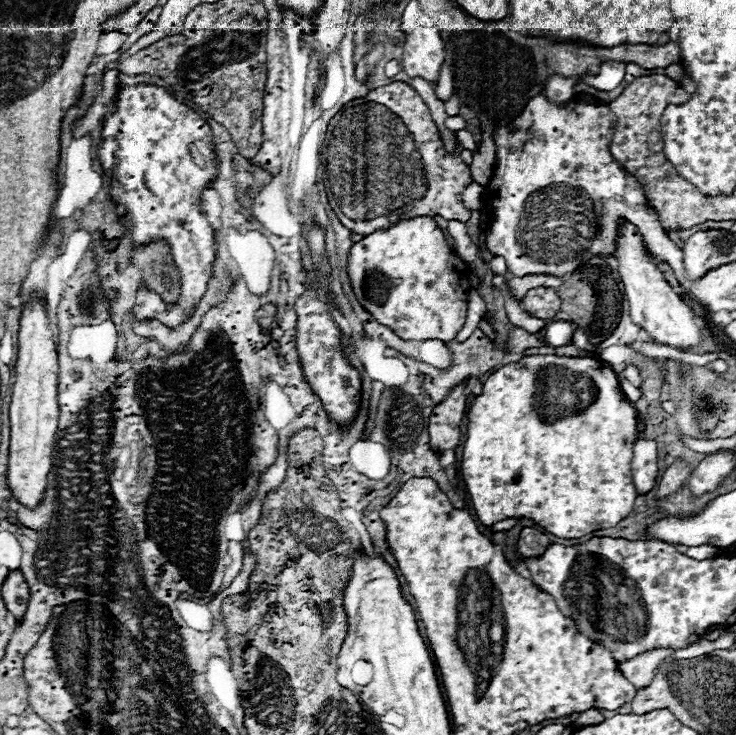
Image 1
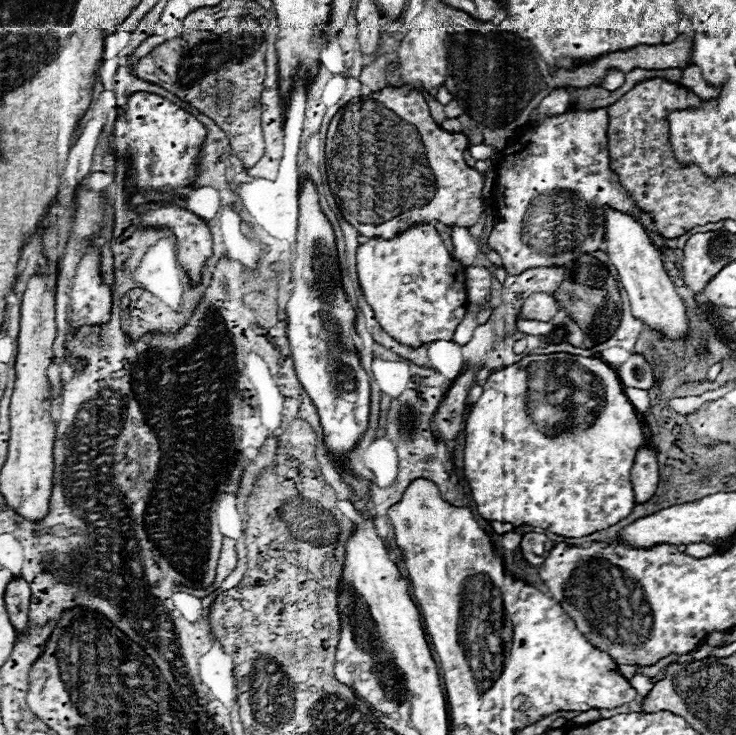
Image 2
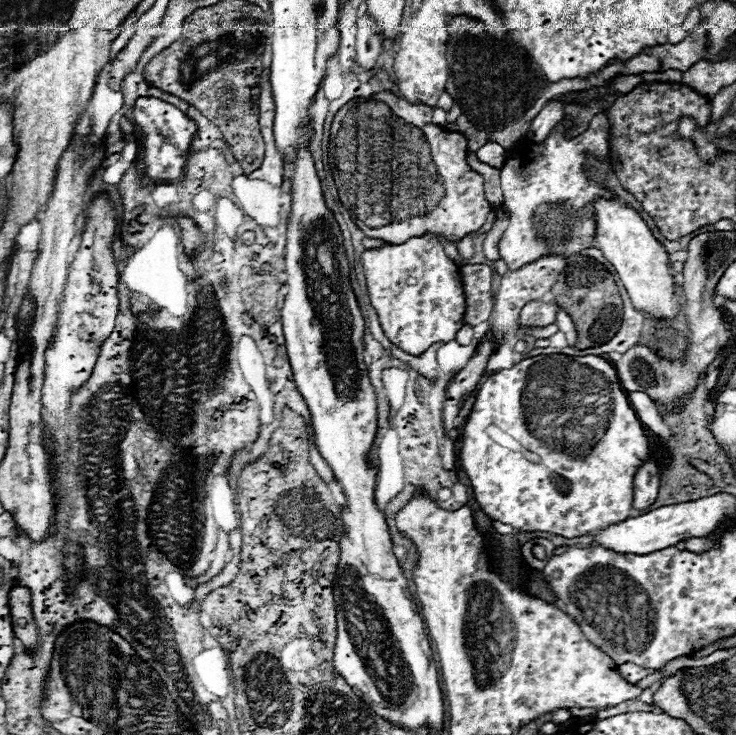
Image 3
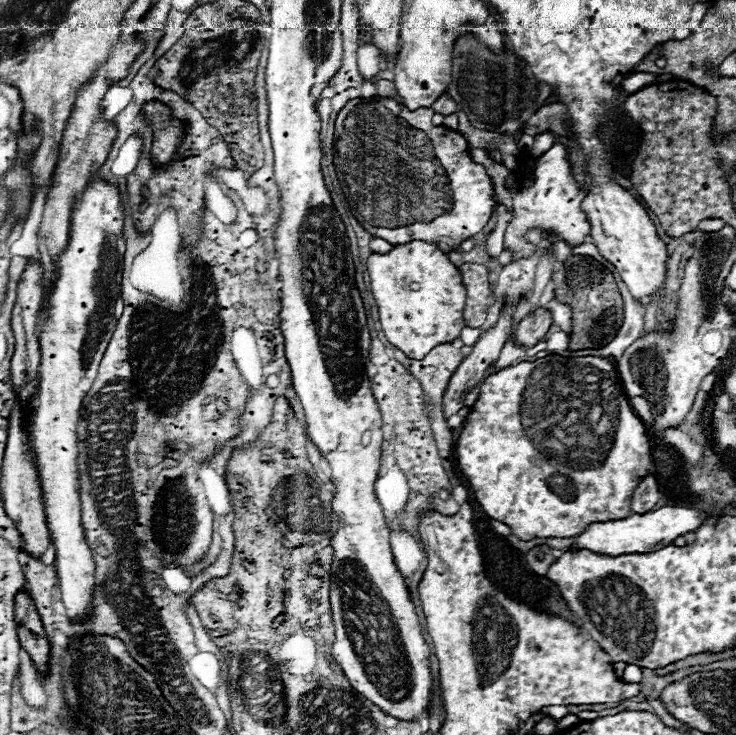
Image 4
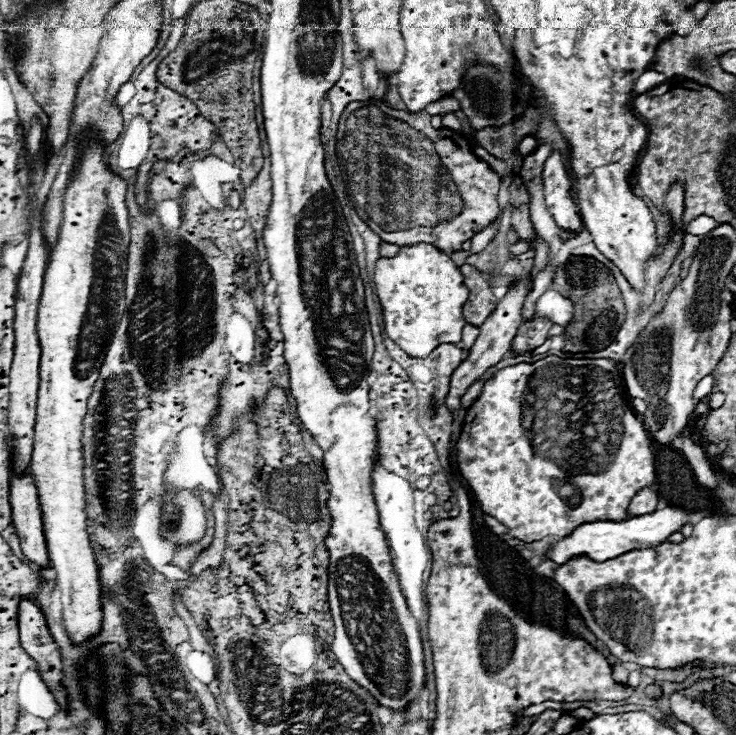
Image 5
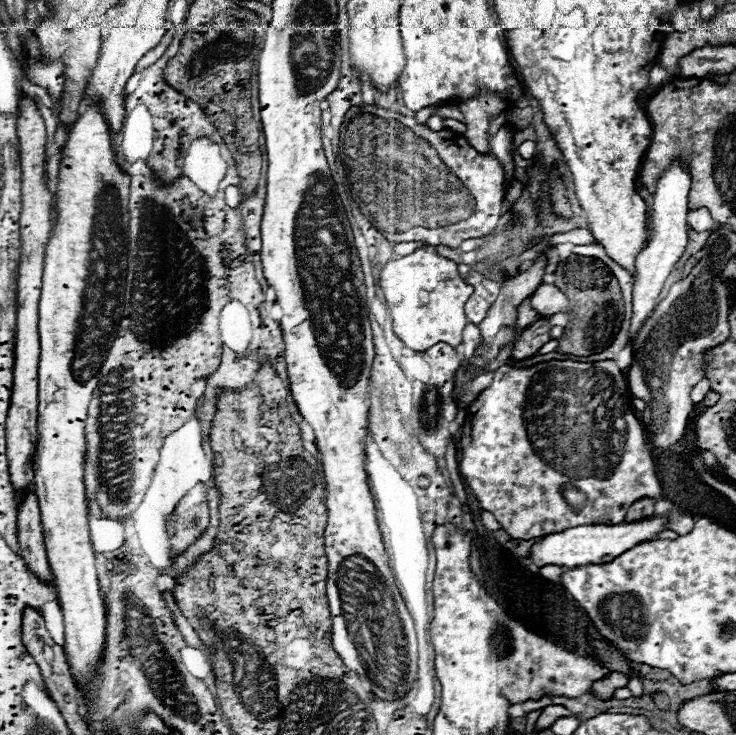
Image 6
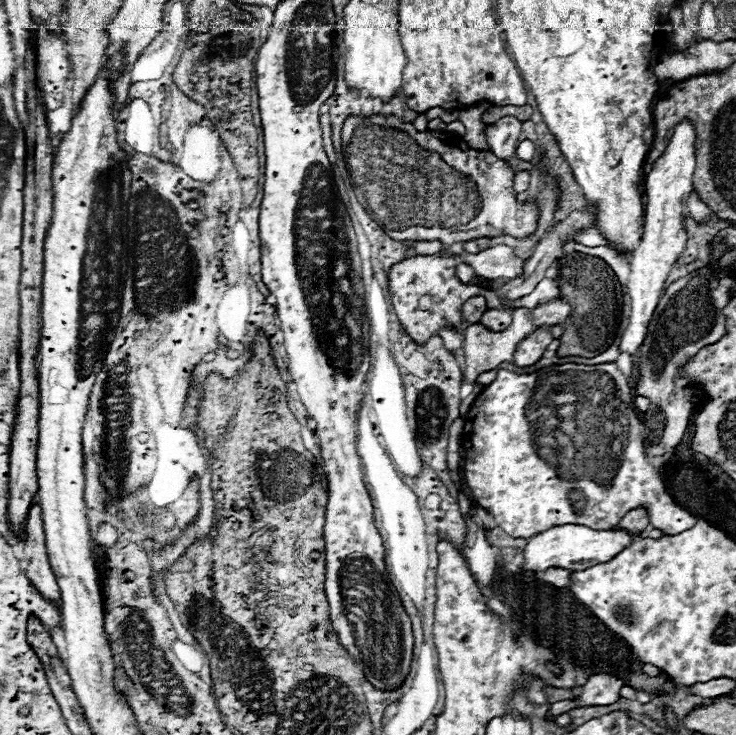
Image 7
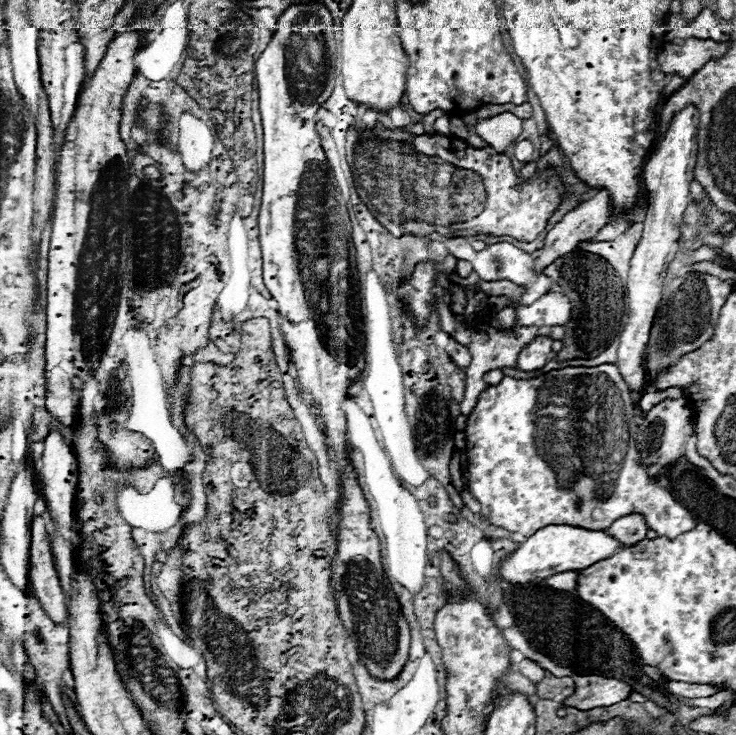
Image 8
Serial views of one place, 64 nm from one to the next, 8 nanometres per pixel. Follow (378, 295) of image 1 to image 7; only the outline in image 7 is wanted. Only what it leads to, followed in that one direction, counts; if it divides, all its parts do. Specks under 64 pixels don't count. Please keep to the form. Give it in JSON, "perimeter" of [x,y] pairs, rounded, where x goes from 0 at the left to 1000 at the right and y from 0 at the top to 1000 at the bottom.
{"perimeter":[[[560,348],[541,359],[533,359],[527,367],[527,397],[530,411],[535,416],[535,424],[543,435],[543,444],[549,452],[560,460],[565,468],[579,468],[587,457],[598,457],[611,479],[620,482],[620,476],[628,473],[628,449],[633,444],[633,435],[628,433],[628,414],[647,403],[659,403],[662,416],[668,419],[685,419],[689,408],[681,407],[674,397],[658,392],[649,392],[644,386],[628,386],[620,378],[620,351],[614,348]]]}

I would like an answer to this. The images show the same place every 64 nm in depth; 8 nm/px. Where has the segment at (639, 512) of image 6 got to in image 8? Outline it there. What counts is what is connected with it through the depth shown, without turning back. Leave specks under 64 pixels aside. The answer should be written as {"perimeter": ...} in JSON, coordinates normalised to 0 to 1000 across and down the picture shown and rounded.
{"perimeter":[[[853,699],[837,707],[823,724],[832,724],[832,729],[837,729],[837,735],[842,735],[845,743],[859,743],[878,732],[880,713],[872,699]]]}

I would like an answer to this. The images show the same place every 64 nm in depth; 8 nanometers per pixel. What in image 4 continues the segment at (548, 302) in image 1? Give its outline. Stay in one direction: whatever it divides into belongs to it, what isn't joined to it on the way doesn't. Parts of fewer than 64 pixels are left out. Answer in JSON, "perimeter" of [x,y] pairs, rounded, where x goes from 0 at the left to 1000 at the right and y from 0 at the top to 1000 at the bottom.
{"perimeter":[[[728,419],[726,424],[715,427],[707,438],[704,438],[704,449],[701,449],[701,463],[712,471],[726,471],[728,465],[739,463],[739,454],[745,452],[745,446],[750,444],[750,427],[747,422],[739,419]]]}

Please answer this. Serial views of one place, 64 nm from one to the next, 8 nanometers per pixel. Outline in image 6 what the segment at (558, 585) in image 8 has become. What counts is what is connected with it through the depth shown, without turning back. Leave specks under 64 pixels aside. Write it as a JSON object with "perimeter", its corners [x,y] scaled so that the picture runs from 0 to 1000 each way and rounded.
{"perimeter":[[[745,767],[745,770],[736,770],[734,773],[734,781],[742,786],[742,789],[750,789],[750,792],[761,792],[761,781],[766,778],[766,773],[761,770],[753,770],[753,767]]]}

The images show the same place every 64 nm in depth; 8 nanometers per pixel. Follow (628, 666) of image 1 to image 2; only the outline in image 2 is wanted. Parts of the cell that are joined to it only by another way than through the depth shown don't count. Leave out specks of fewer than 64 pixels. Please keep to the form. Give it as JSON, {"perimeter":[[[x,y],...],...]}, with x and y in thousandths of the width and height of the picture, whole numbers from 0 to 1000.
{"perimeter":[[[861,917],[861,920],[856,922],[856,931],[864,936],[867,947],[875,947],[875,944],[886,936],[886,928],[880,925],[880,920],[878,920],[878,917]]]}

